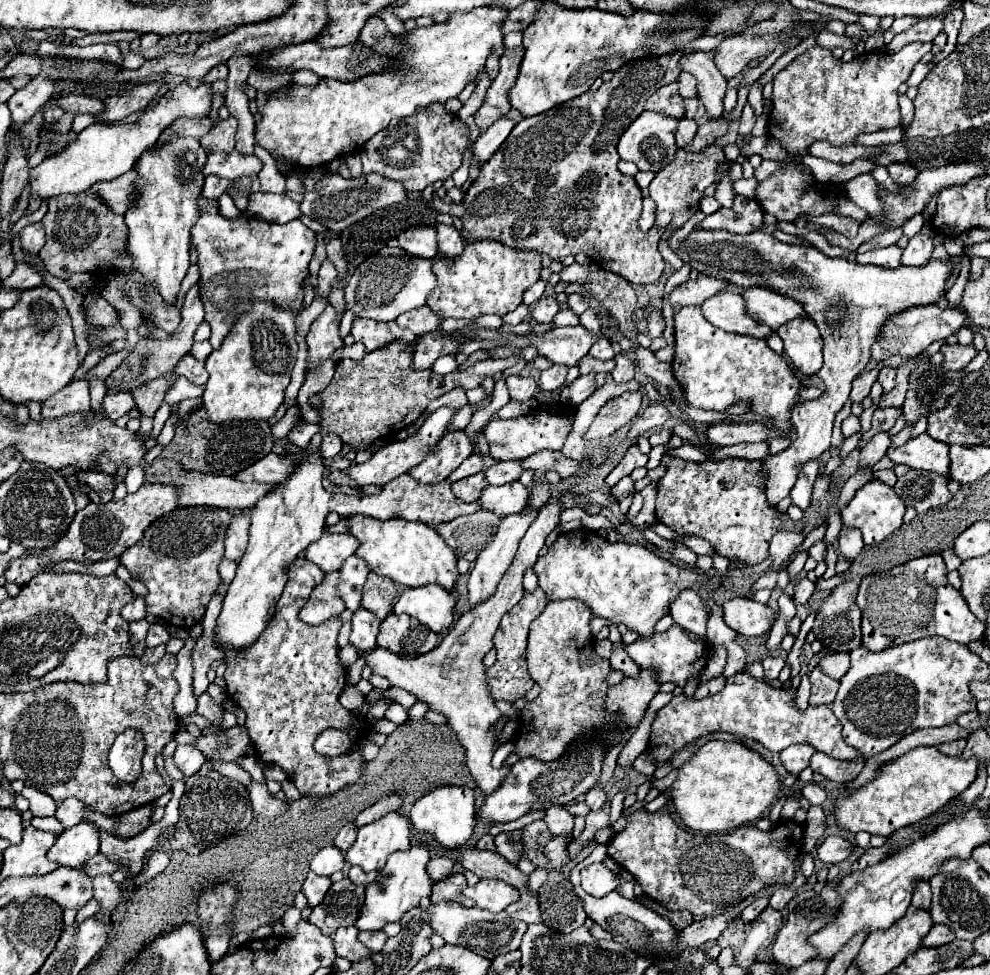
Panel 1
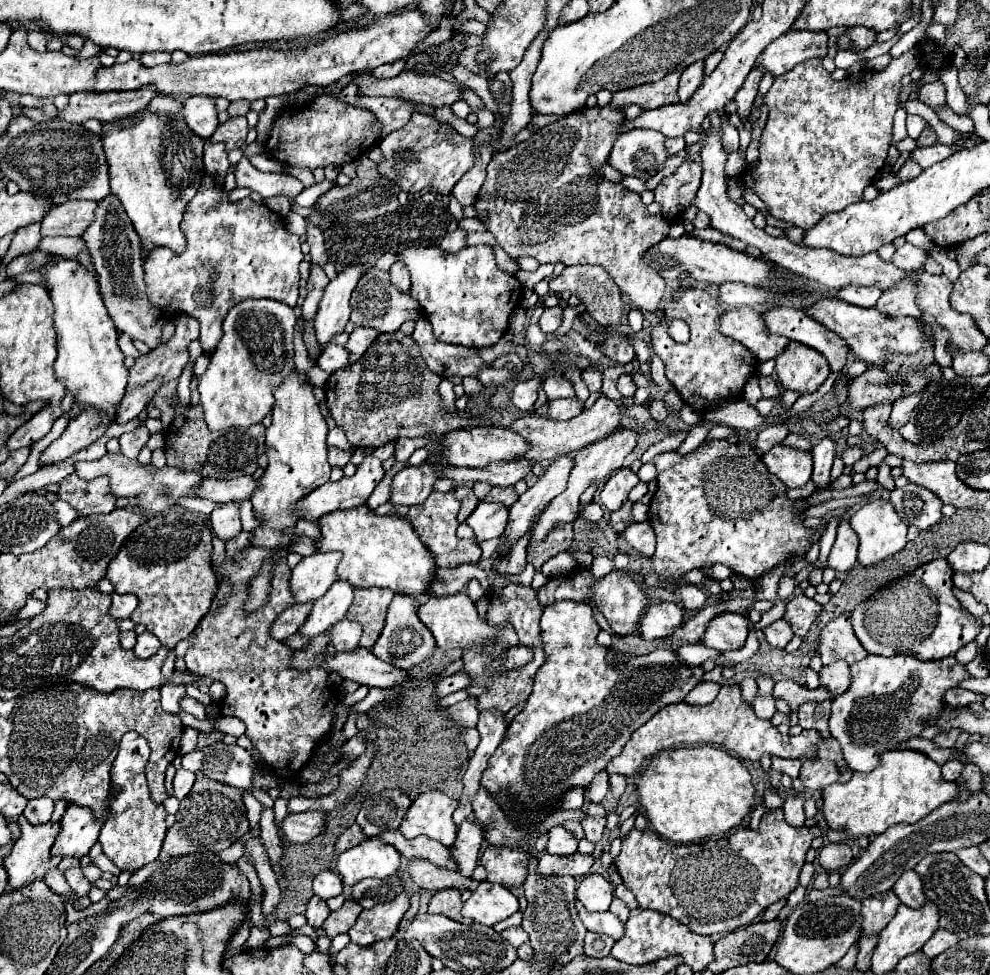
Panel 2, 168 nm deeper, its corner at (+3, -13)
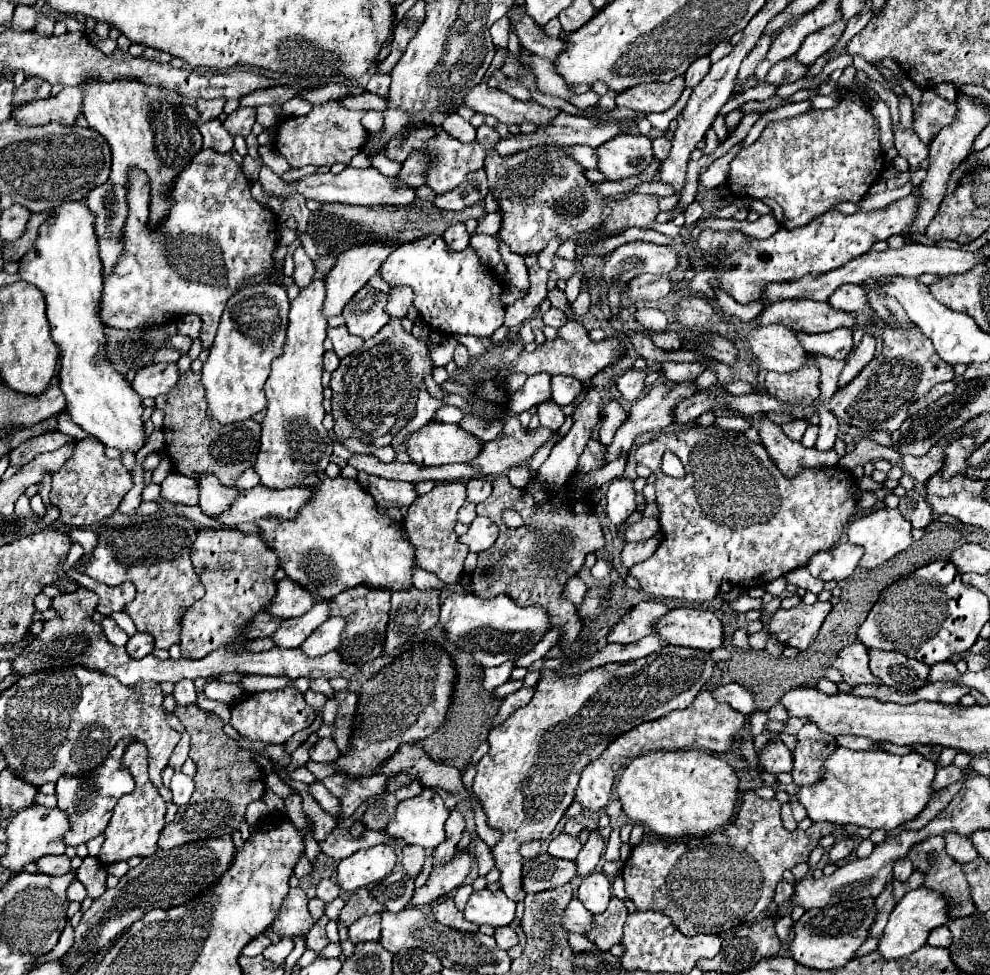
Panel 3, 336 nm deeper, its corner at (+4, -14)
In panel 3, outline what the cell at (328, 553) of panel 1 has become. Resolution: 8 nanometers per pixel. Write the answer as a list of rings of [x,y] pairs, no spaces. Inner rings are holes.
[[[288,576],[278,582],[278,590],[274,596],[274,604],[268,606],[268,612],[278,618],[294,618],[302,616],[314,606],[314,594],[290,580]]]

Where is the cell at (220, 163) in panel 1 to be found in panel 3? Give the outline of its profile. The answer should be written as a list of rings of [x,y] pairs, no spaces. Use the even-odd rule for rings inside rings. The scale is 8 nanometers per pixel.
[[[266,164],[264,170],[260,172],[260,182],[264,184],[264,190],[268,194],[280,196],[280,198],[290,198],[290,196],[304,196],[306,200],[316,200],[320,204],[362,204],[362,206],[376,206],[376,204],[394,204],[394,206],[406,206],[410,204],[416,194],[412,188],[404,186],[402,182],[398,182],[396,178],[388,178],[382,176],[378,170],[374,168],[366,168],[366,170],[358,170],[358,168],[346,168],[340,174],[312,174],[312,176],[304,176],[296,182],[284,182],[278,174],[274,174]]]

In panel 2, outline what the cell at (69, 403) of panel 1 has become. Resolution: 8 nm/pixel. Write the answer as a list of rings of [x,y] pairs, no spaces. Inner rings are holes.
[[[49,405],[47,409],[39,411],[37,415],[33,415],[25,425],[21,425],[7,441],[7,449],[15,451],[19,447],[29,447],[31,443],[39,441],[41,437],[45,437],[51,429],[51,425],[55,423],[55,419],[61,415],[61,409],[55,405]]]

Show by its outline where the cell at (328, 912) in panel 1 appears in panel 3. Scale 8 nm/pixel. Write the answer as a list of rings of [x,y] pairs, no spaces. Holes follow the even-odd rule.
[[[360,888],[360,890],[356,890],[350,896],[350,900],[346,902],[346,906],[342,908],[338,922],[342,922],[344,926],[350,926],[362,914],[374,914],[374,912],[382,912],[382,910],[384,910],[384,904],[380,904],[378,900],[374,900],[370,896],[370,890]]]

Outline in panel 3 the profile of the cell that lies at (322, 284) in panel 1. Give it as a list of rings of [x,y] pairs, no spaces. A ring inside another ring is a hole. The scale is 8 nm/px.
[[[298,246],[296,252],[294,252],[294,264],[296,264],[296,272],[294,272],[292,278],[296,280],[296,284],[298,284],[300,288],[310,286],[312,280],[314,280],[314,264],[312,264],[312,260],[306,256],[306,252],[304,252],[302,246]]]

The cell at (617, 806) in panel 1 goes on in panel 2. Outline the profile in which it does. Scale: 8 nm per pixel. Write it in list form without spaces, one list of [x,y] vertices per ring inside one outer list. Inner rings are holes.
[[[577,901],[575,907],[577,907],[577,913],[579,913],[583,925],[587,927],[587,931],[593,931],[593,933],[605,933],[605,935],[613,937],[615,941],[623,937],[625,925],[623,925],[613,913],[609,913],[609,911],[605,911],[605,913],[591,913],[591,911],[583,909],[583,905],[581,905],[579,901]]]

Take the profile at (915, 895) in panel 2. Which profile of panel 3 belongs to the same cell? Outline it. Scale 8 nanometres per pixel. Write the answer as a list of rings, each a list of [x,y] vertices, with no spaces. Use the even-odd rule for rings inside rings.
[[[908,858],[898,860],[898,862],[894,864],[894,878],[900,880],[900,882],[906,882],[912,872],[914,872],[914,866],[912,866],[912,862],[910,862]]]

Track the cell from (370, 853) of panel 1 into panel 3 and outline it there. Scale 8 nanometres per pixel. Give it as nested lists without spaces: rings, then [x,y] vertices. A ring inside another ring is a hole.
[[[372,846],[366,850],[358,850],[348,858],[342,858],[336,870],[338,884],[348,890],[356,892],[358,888],[370,886],[382,878],[386,878],[396,862],[396,854],[392,846]]]

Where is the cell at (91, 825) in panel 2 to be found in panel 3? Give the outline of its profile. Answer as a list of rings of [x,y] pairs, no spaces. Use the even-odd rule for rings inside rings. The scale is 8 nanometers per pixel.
[[[124,738],[124,742],[110,752],[110,758],[94,774],[90,774],[90,778],[60,778],[56,782],[58,808],[64,810],[68,814],[68,818],[70,818],[70,830],[64,834],[64,844],[66,846],[74,846],[76,848],[80,844],[86,844],[94,836],[102,834],[104,828],[110,822],[112,808],[114,808],[116,800],[134,790],[134,780],[132,780],[130,772],[120,766],[120,760],[122,760],[122,754],[124,754],[124,746],[130,740],[132,738]]]

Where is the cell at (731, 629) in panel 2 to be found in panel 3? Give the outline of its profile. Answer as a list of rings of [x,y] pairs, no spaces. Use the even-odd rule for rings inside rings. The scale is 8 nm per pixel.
[[[674,608],[656,622],[656,632],[672,646],[694,650],[714,650],[724,646],[724,628],[714,612],[694,608]]]

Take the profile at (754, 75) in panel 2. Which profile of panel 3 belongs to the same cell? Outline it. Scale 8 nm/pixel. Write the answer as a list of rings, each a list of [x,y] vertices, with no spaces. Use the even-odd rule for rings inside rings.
[[[760,38],[758,44],[754,46],[754,50],[744,58],[744,62],[742,62],[742,66],[740,66],[740,72],[738,72],[738,78],[736,78],[734,92],[740,90],[742,82],[746,82],[748,78],[754,76],[754,70],[756,70],[756,66],[766,58],[766,52],[768,52],[770,44],[772,44],[772,38]]]

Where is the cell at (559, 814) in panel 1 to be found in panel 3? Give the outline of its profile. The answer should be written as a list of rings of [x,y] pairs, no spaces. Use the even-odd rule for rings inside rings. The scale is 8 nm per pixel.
[[[558,834],[550,844],[548,844],[548,854],[554,858],[564,858],[564,860],[576,860],[578,852],[582,850],[582,844],[576,836],[570,834]]]

